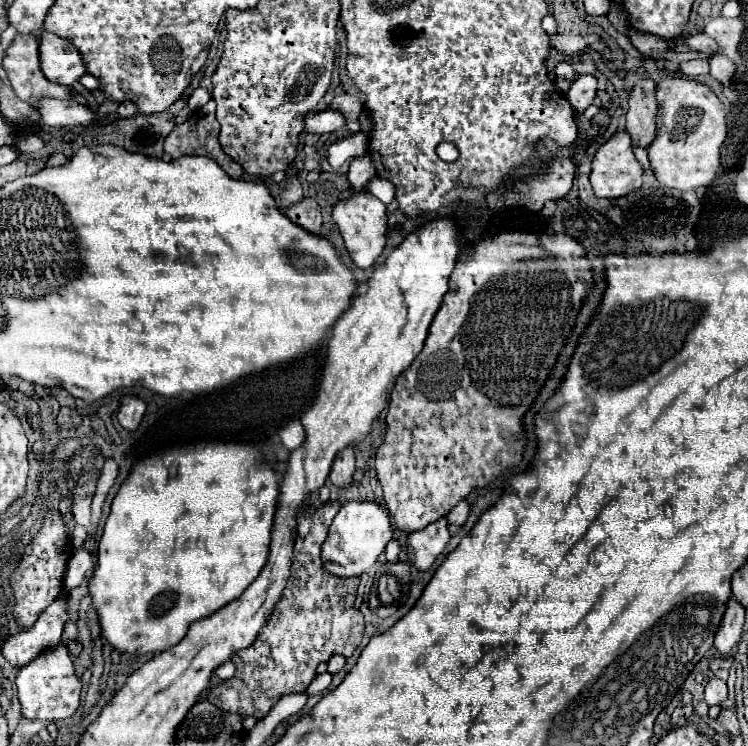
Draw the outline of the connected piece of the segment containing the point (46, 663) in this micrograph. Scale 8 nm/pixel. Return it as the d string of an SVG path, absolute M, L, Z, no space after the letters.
M60 644L56 648L48 648L40 656L36 656L30 664L22 666L16 674L18 700L21 704L22 716L26 720L62 720L70 718L80 706L82 682L74 674L74 664L68 656L68 650Z

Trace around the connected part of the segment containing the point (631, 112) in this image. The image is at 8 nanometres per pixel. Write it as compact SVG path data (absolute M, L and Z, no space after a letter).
M640 80L636 84L636 88L630 92L628 98L628 114L626 114L626 132L632 138L632 146L640 146L640 148L648 148L652 144L652 138L656 138L656 112L658 112L658 104L656 104L656 85L652 80Z

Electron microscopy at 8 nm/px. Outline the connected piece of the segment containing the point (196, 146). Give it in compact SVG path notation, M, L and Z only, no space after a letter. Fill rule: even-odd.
M210 100L202 110L194 112L194 116L190 120L174 126L174 130L168 134L168 138L164 142L164 152L170 154L172 158L206 154L212 160L216 160L218 166L230 178L240 178L242 166L236 164L232 158L228 158L218 144L220 124L218 124L214 112L216 112L216 102Z

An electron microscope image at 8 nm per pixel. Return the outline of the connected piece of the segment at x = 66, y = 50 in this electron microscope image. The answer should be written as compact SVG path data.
M42 30L40 34L40 68L54 84L74 84L86 74L80 52L64 38Z

